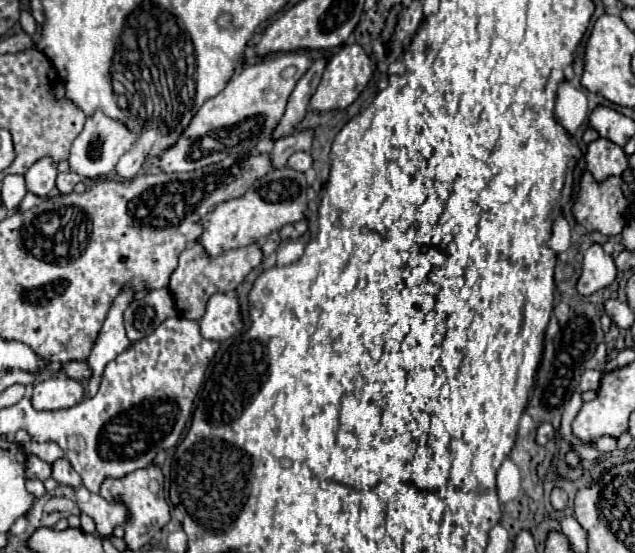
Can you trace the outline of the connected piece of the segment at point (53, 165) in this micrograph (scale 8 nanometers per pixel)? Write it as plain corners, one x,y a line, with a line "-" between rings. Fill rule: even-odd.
44,157
40,161
36,161
28,171
26,171
26,187
28,191
32,191
34,195
40,197
48,197
50,191
56,185
56,177
58,177
58,163
52,157

